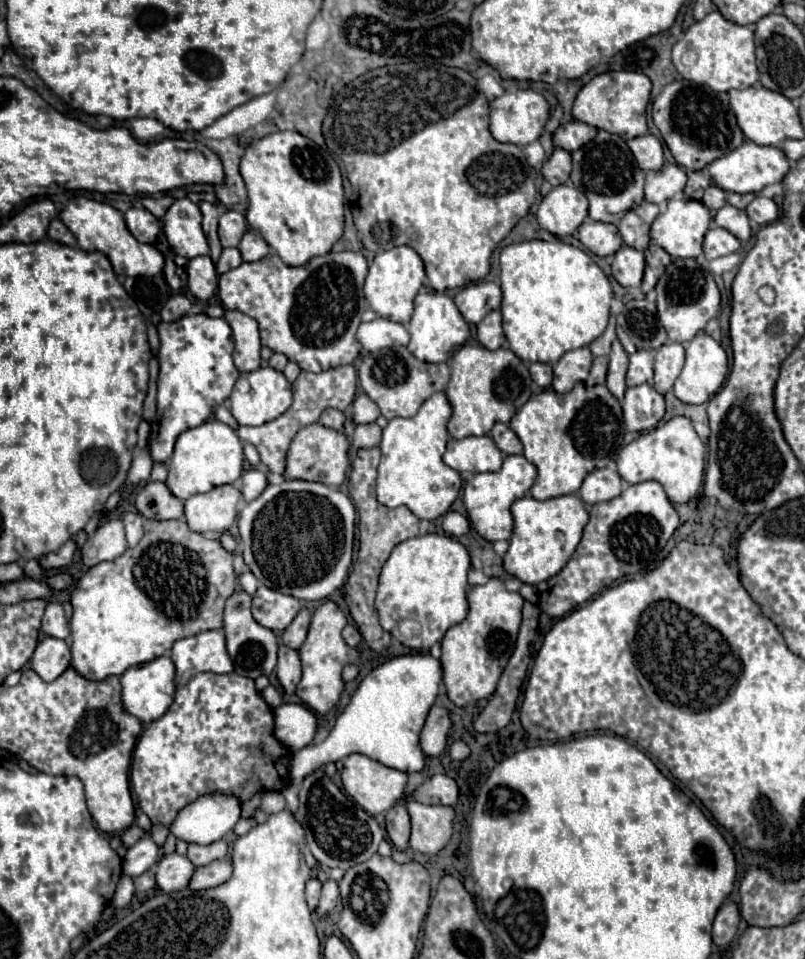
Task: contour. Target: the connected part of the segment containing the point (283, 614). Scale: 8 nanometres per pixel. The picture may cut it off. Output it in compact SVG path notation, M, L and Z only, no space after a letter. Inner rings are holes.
M260 585L256 595L252 597L254 619L274 633L282 633L292 623L300 607L300 599L294 599L292 595L282 595L280 591L268 589L266 585Z

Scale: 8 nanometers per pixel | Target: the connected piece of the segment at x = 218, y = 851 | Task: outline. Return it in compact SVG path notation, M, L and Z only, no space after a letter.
M216 841L216 843L210 843L210 845L194 845L190 843L188 845L188 859L194 863L194 867L204 867L204 865L210 865L212 861L218 861L218 859L224 859L228 855L228 845L226 841Z

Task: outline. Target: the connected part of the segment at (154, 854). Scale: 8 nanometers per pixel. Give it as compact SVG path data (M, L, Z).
M142 837L136 845L132 845L122 859L122 873L130 877L138 877L152 869L158 861L158 845L150 837Z

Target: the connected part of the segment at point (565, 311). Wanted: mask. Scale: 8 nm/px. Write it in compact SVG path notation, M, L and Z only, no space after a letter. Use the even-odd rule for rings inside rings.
M540 239L512 243L500 253L500 269L504 335L520 359L552 365L566 351L588 347L604 333L614 291L604 271L582 249Z

